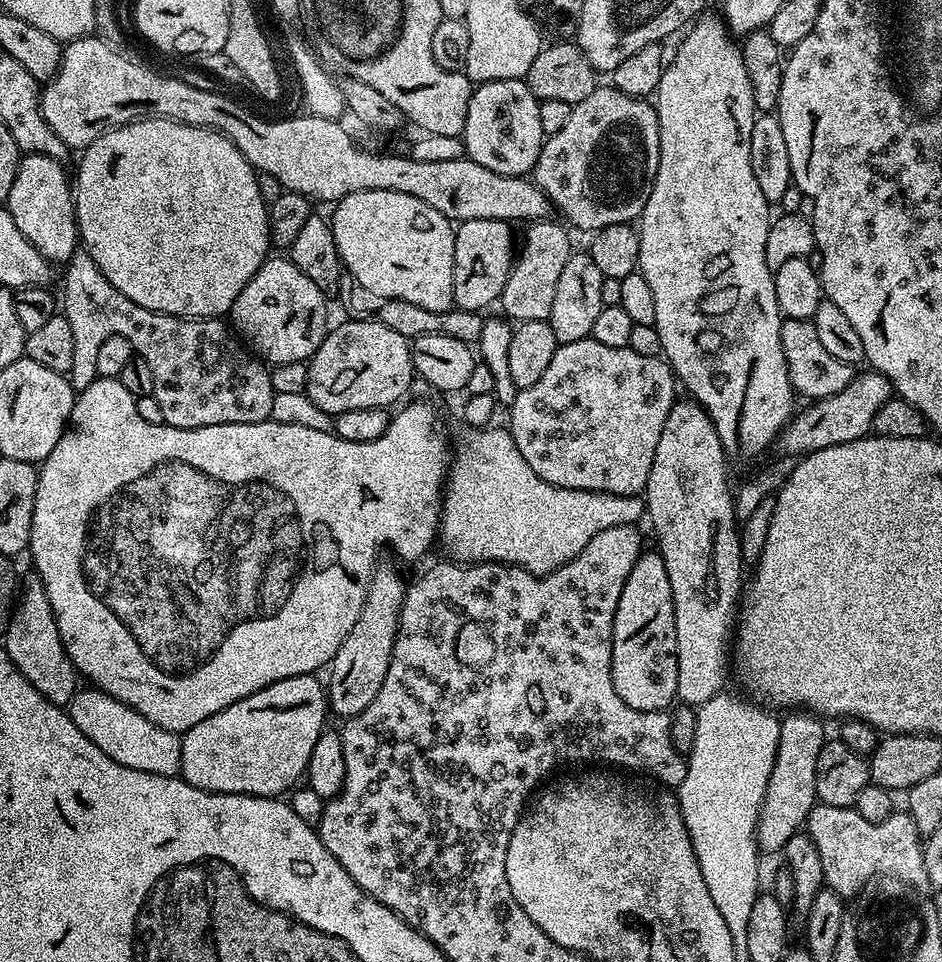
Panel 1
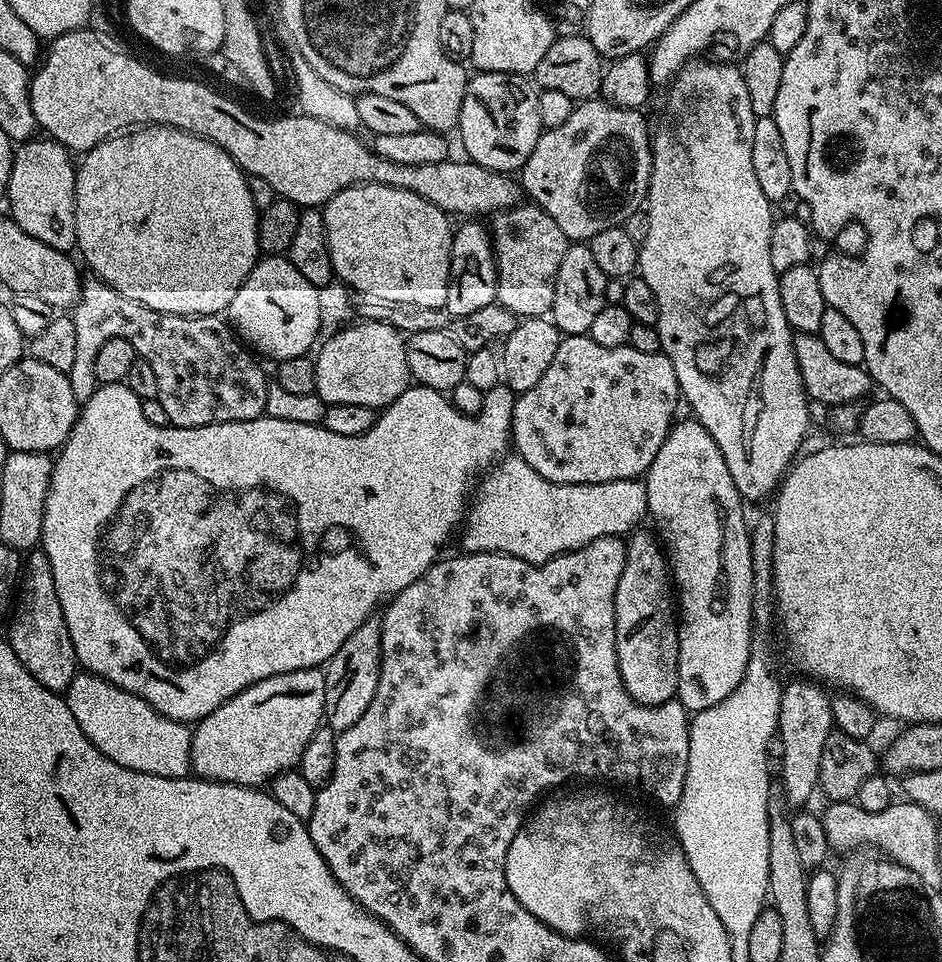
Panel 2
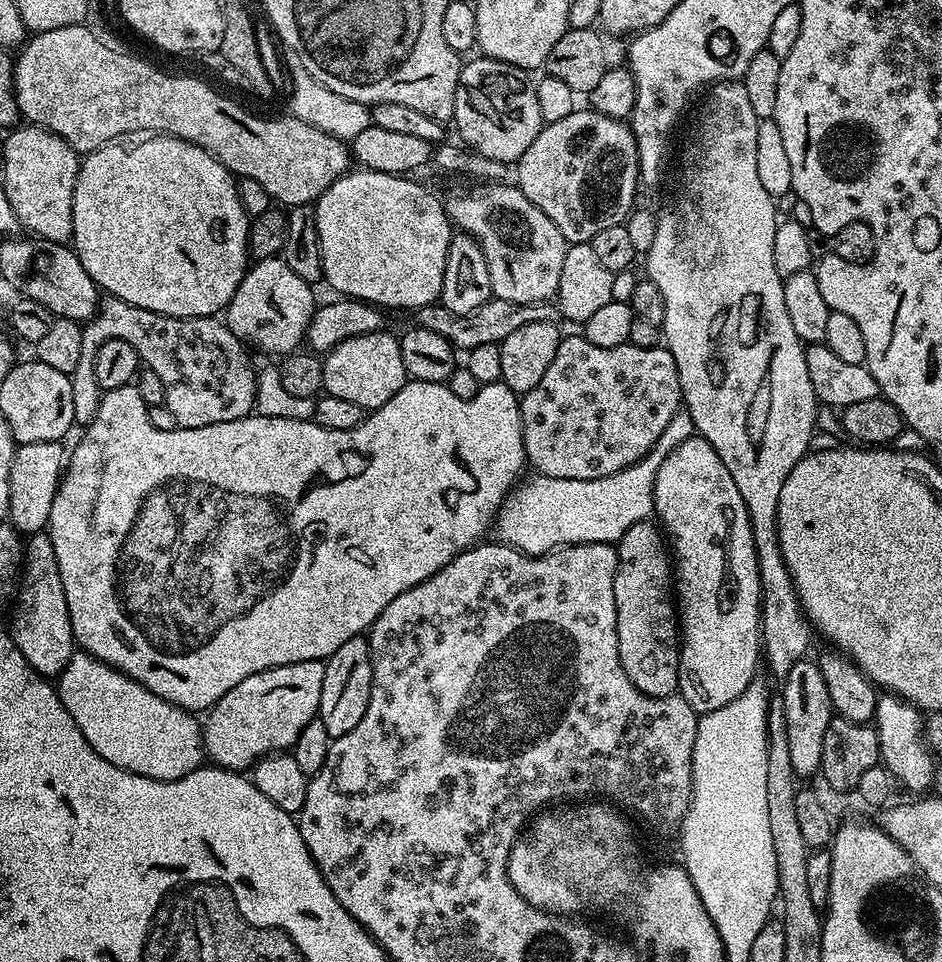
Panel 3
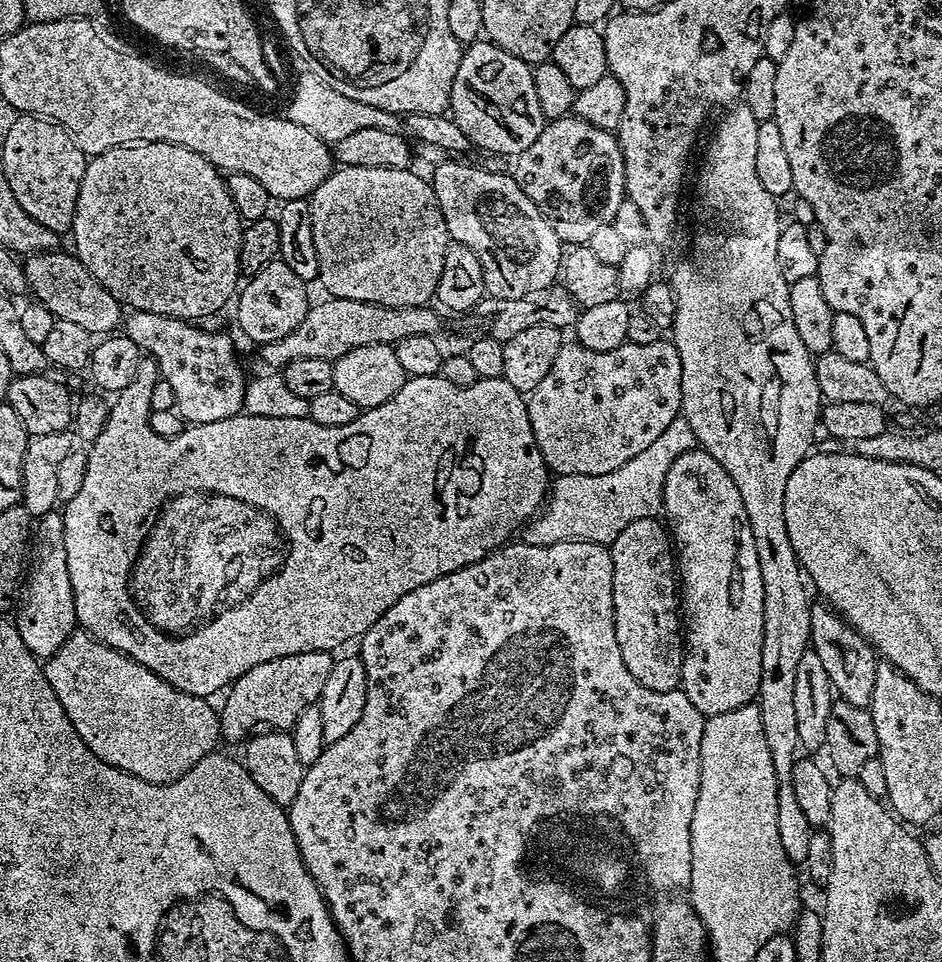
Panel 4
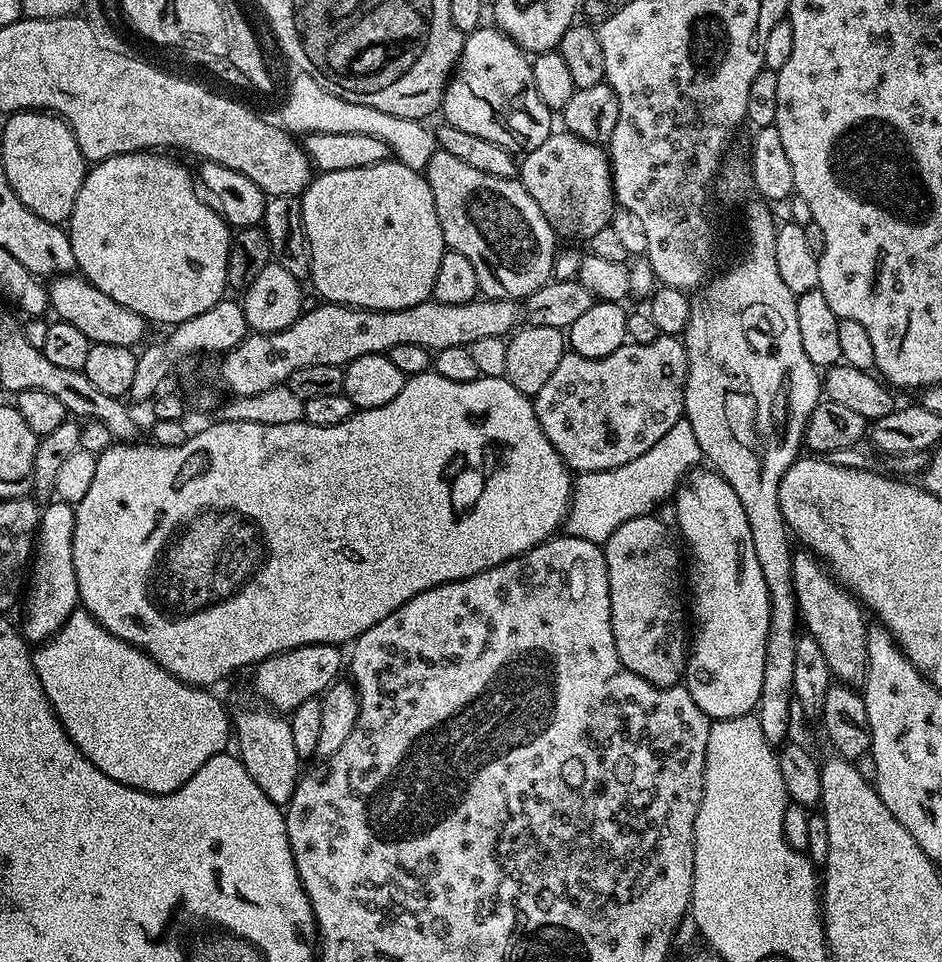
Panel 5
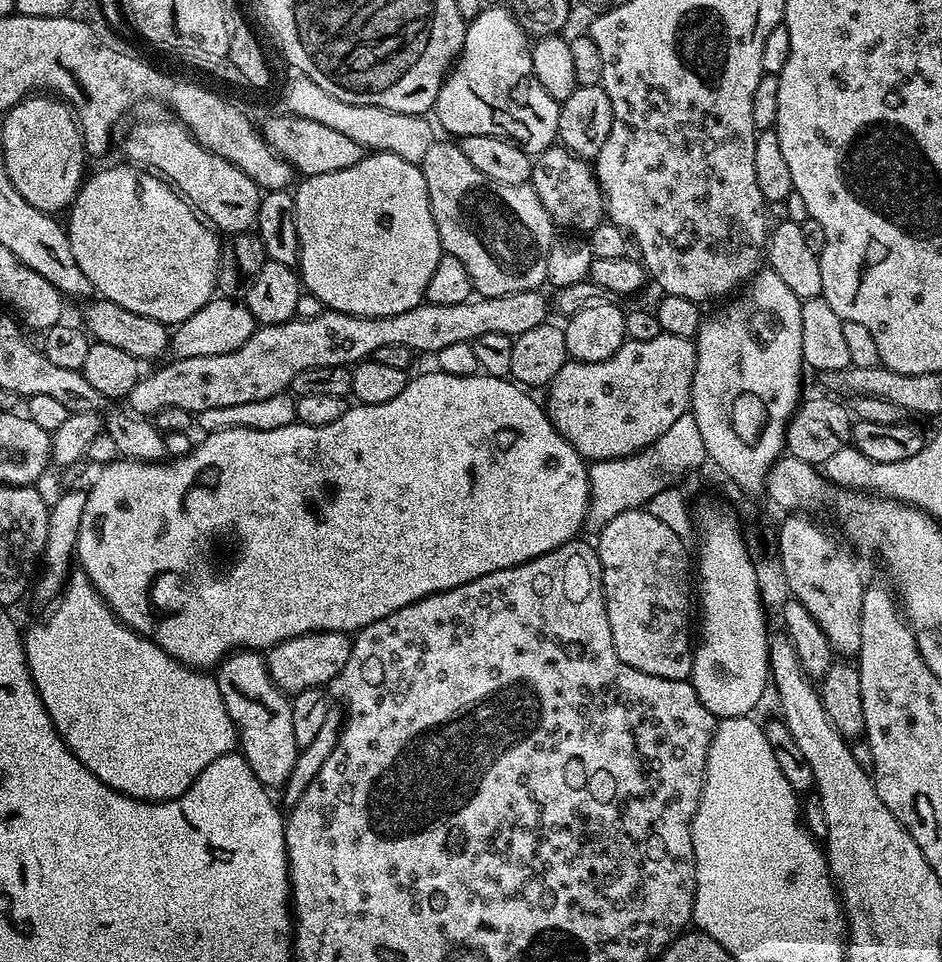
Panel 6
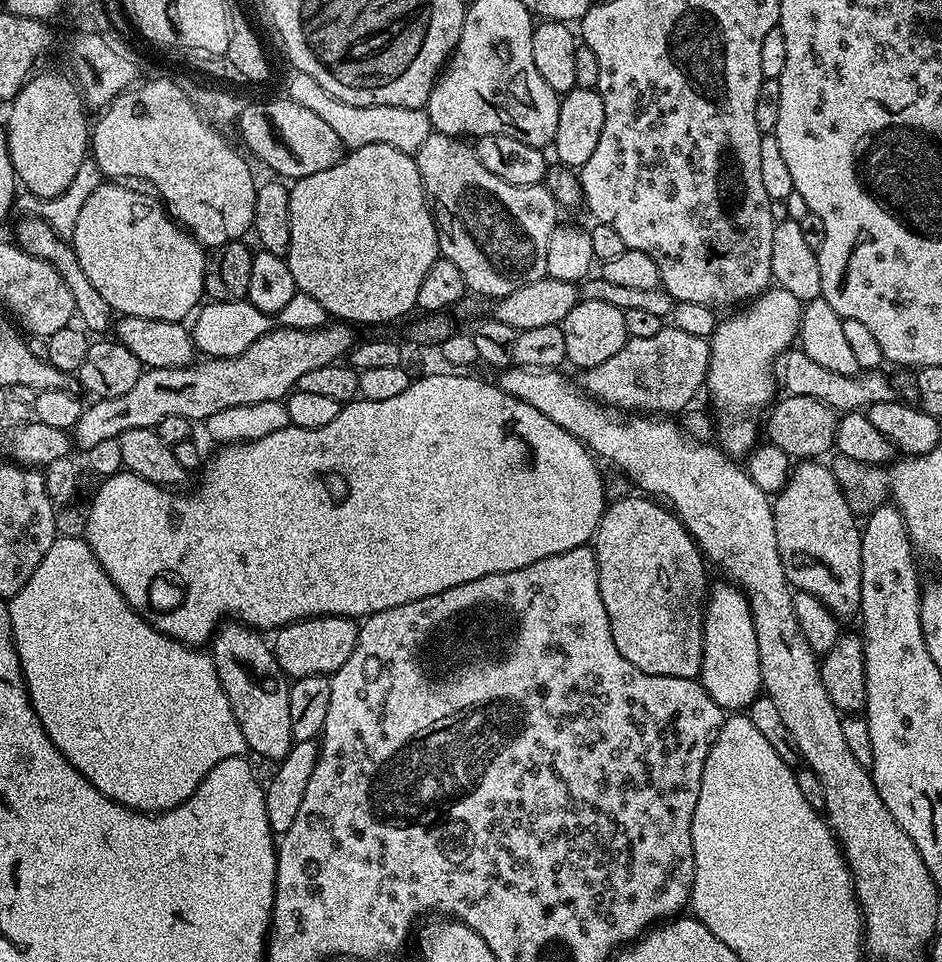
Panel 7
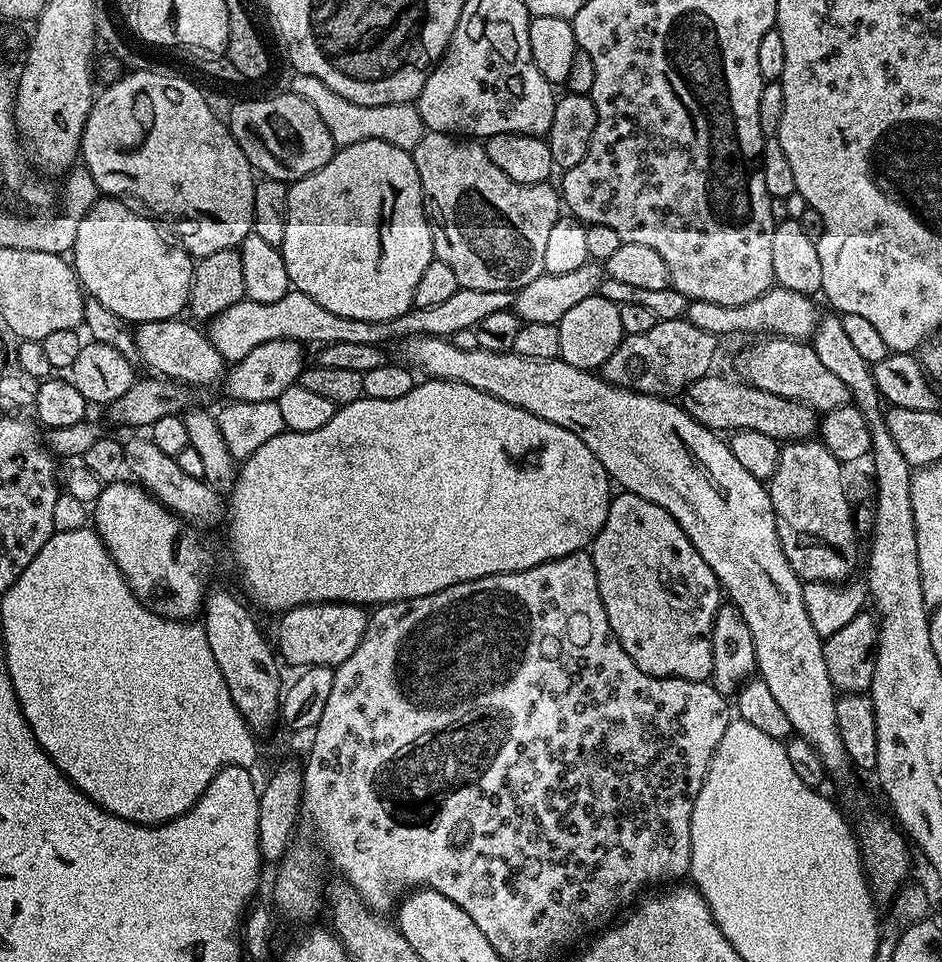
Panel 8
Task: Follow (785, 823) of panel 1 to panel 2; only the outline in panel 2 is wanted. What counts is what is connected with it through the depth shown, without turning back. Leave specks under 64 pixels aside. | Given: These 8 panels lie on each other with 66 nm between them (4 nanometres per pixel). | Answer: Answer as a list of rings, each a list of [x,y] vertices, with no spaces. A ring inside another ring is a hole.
[[[799,679],[783,685],[778,729],[780,752],[784,755],[779,779],[782,781],[785,797],[792,806],[807,805],[804,803],[811,798],[812,791],[817,791],[822,770],[822,746],[826,746],[826,738],[834,730],[829,693],[824,693],[827,691],[811,679]]]

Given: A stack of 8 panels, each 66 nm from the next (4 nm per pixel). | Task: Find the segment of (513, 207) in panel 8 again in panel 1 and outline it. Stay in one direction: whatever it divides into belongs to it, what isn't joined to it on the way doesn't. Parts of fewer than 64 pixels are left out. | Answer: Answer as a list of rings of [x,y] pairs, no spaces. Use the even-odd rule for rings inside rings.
[[[552,218],[537,220],[525,227],[528,229],[524,232],[524,249],[521,252],[519,249],[498,301],[499,307],[504,307],[503,315],[513,321],[547,320],[554,306],[554,290],[562,275],[562,266],[566,266],[574,251],[572,240],[568,237],[569,229],[554,221]]]

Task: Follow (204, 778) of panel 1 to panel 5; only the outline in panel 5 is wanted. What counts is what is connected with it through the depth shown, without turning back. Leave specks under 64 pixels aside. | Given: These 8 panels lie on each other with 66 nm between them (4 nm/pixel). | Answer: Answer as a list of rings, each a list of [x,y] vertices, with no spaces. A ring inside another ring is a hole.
[[[311,644],[294,650],[280,652],[255,665],[255,695],[281,713],[291,713],[292,709],[302,706],[302,702],[317,699],[327,692],[340,672],[341,649],[334,644]]]

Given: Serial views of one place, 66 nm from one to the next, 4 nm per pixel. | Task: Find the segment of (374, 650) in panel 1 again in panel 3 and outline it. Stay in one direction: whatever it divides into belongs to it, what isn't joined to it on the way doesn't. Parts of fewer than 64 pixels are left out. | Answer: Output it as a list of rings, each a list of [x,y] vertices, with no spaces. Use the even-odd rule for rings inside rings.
[[[363,635],[355,636],[344,642],[325,661],[322,697],[319,698],[318,718],[322,721],[329,739],[344,737],[358,726],[369,704],[370,690],[373,682],[371,648]]]

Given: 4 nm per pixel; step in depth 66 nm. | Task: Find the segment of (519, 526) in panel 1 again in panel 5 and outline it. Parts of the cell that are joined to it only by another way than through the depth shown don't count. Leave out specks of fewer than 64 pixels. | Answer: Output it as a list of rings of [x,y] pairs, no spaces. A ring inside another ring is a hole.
[[[682,418],[646,450],[646,454],[638,454],[634,462],[626,462],[626,466],[618,466],[614,470],[602,470],[601,472],[582,472],[575,477],[572,489],[572,502],[568,505],[568,518],[566,521],[567,535],[586,538],[590,542],[603,545],[622,526],[622,522],[630,522],[630,518],[653,515],[656,507],[664,499],[671,497],[680,486],[680,481],[688,475],[689,471],[701,463],[702,457],[698,438],[694,438],[694,426],[690,426],[687,418]]]

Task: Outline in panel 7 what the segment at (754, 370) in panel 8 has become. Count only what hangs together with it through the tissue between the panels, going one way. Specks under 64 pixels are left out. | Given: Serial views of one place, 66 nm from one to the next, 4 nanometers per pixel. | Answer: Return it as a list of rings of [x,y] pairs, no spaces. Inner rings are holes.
[[[796,346],[789,348],[777,358],[774,371],[779,387],[787,395],[809,396],[815,400],[821,400],[823,404],[830,406],[832,411],[837,414],[858,412],[867,409],[869,404],[890,402],[897,399],[898,396],[891,378],[883,376],[883,371],[864,370],[855,376],[834,374],[834,370],[826,370],[826,366],[806,358],[806,354]]]

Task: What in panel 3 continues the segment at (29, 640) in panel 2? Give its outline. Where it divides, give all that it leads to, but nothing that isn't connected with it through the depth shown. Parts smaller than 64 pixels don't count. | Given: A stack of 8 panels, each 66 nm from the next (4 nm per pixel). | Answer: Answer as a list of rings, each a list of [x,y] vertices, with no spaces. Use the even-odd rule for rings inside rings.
[[[33,533],[25,543],[25,564],[10,616],[9,632],[27,664],[45,678],[59,677],[76,651],[72,619],[66,603],[54,546],[47,533]]]

